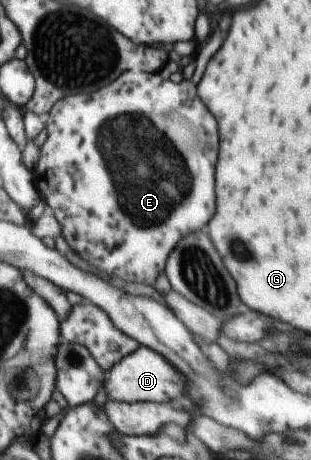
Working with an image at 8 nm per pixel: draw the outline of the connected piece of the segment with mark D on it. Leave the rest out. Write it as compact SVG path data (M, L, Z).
M140 345L132 355L126 355L112 365L112 369L106 372L102 389L109 400L124 403L160 403L166 407L173 400L184 400L184 379L180 373L155 351Z

